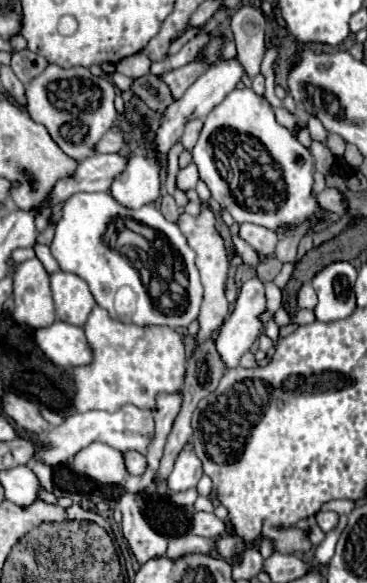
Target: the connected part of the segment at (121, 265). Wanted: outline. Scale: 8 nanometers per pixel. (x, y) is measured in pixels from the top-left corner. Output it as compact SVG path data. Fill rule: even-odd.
M76 193L64 203L62 219L56 223L56 235L54 235L50 249L62 271L74 273L90 285L90 291L92 291L96 303L102 309L106 309L112 319L118 319L124 323L134 323L140 327L162 325L162 327L178 329L178 327L188 327L192 321L196 321L196 317L200 313L202 283L200 283L198 267L194 263L196 255L188 247L188 243L186 243L184 235L180 233L180 229L176 227L176 223L170 223L164 219L158 205L144 205L138 211L132 211L132 209L126 209L120 203L116 203L110 193ZM114 215L126 215L128 219L138 219L138 223L146 223L148 227L162 231L166 235L168 243L182 255L186 275L188 275L188 311L184 315L170 315L170 317L162 315L150 303L150 295L146 295L146 287L144 287L142 279L138 279L138 271L134 271L134 267L130 267L130 261L122 259L122 255L118 255L118 251L114 251L114 249L106 247L106 243L102 243L102 235L106 233L106 227L110 225L110 219L114 219Z

